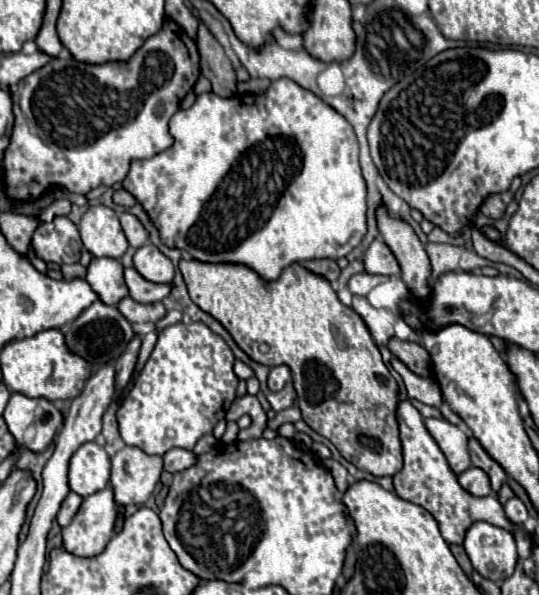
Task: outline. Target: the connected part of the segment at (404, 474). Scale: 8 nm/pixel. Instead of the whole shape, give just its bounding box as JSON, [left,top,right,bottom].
[394,401,514,543]

